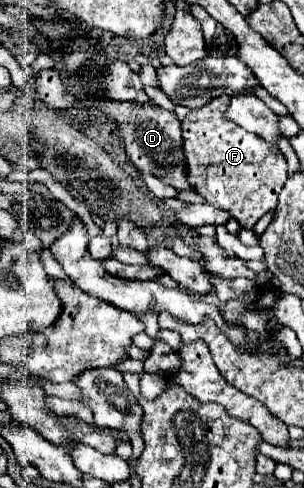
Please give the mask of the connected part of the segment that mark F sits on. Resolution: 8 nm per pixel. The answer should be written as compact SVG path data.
M219 95L215 101L209 101L207 107L191 111L181 121L187 171L191 185L195 185L195 191L201 193L209 205L231 213L241 227L251 229L265 213L275 209L287 179L287 161L277 149L259 141L255 133L247 133L225 117L229 101L231 97Z

